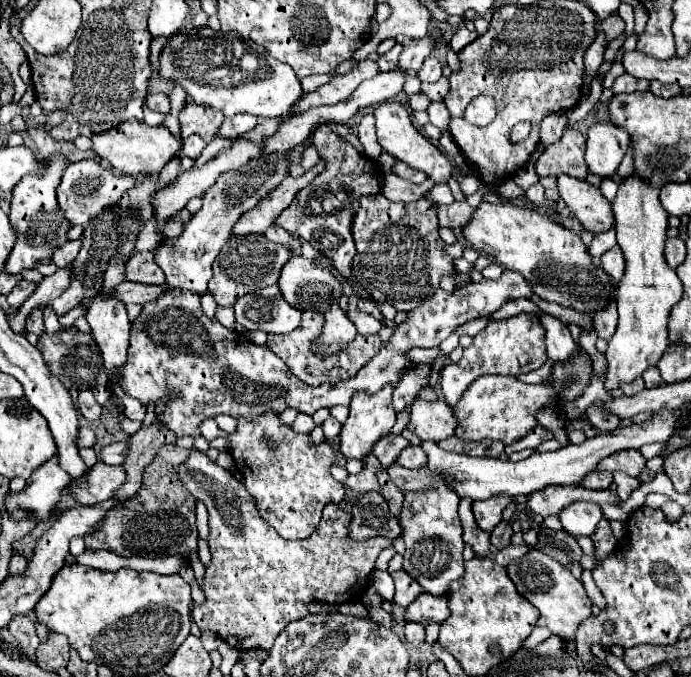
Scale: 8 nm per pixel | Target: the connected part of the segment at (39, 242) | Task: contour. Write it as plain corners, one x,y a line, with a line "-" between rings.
51,157
49,161
45,161
45,175
27,175
13,189
9,223
13,225
13,231
17,233
17,241
5,261
5,273
17,275
23,269
35,267
35,263
51,257
51,253
67,241
65,233
71,225
65,219
65,213
61,213
57,205
57,195
55,195
55,189
61,183
61,177
67,165
69,163
65,157

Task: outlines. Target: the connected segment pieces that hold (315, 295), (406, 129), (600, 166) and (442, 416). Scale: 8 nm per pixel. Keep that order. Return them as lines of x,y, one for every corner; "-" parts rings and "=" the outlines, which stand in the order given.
305,257
289,259
283,265
279,281
277,281
277,285
279,285
281,295
285,297
285,301
289,301
289,305
293,305
299,311
321,311
321,313
329,305
337,303
339,295
343,293
343,285
339,285
335,281
335,277
331,275
329,267
331,267
331,261
327,257
321,257
321,259
315,259
315,261
309,261
=
381,103
375,109
375,119
377,119
377,139
379,145
393,155
397,161
407,163
413,169
423,171
429,179
433,179
435,183
447,183
449,177
453,175
453,165
451,161
433,145
429,143
427,137
423,137
411,123
411,117
407,113
407,109
401,103
=
593,123
587,133
585,163
591,173
613,177
625,151
629,147
629,133
617,125
=
419,399
411,409
411,421
407,429
413,431
419,439
431,439
439,443
455,435
457,419
453,417
451,407
445,405
443,399
437,401

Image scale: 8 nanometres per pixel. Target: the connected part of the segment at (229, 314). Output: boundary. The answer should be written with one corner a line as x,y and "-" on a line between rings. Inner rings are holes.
217,307
215,319
225,325
227,329
235,329
235,317
233,317
233,307

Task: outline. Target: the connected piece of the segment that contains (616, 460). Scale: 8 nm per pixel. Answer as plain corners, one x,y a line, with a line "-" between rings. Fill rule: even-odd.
629,449
629,451
617,451
605,459
599,461
597,465
599,471
623,471
631,477
637,477
645,469
645,459
641,457
639,451

